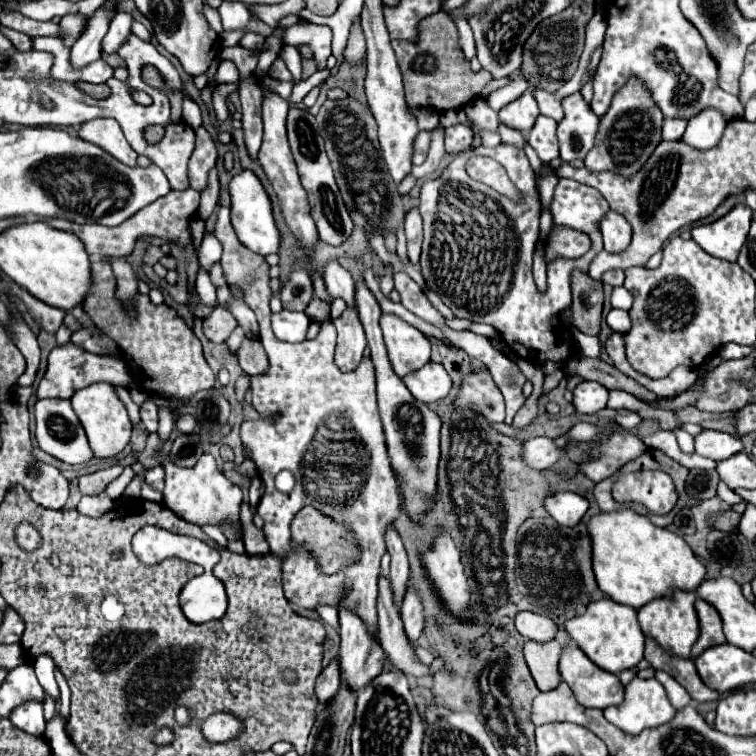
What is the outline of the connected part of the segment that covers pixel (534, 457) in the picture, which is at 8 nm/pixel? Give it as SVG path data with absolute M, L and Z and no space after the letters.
M534 437L524 443L524 461L538 471L550 469L562 455L566 455L568 447L558 447L550 437Z

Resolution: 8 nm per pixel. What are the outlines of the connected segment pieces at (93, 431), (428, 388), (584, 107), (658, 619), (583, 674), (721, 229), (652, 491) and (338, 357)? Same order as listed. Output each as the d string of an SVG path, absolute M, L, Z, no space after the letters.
M96 383L92 387L84 387L84 391L76 391L76 395L72 395L72 409L78 415L90 449L96 457L114 457L118 455L130 441L130 433L132 433L132 423L128 419L126 407L122 405L122 401L116 397L114 387L108 383Z
M426 363L420 371L406 375L404 385L422 403L434 403L444 399L452 389L452 379L440 363Z
M576 91L562 99L564 119L558 123L560 157L564 161L584 159L592 149L600 125L600 117L592 113L582 93Z
M678 591L672 599L662 597L662 599L646 603L642 609L638 609L638 623L642 627L642 633L658 641L664 647L664 651L670 651L676 657L690 659L692 645L696 643L700 635L700 621L694 609L694 601L696 601L696 593Z
M564 647L560 675L584 707L606 709L624 701L624 685L618 675L598 669L578 647Z
M738 203L714 223L706 223L692 229L692 239L708 255L724 261L736 261L738 251L748 235L748 227L750 227L750 207L746 203Z
M636 471L616 481L618 503L640 503L652 515L666 515L676 505L676 489L664 471Z
M346 309L338 319L334 319L334 325L338 329L338 345L334 361L340 367L340 371L344 373L354 371L360 365L366 347L366 337L358 313Z

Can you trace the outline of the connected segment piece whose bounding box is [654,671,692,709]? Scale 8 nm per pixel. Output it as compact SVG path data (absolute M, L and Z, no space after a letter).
M654 671L654 677L664 685L664 689L668 691L670 701L672 701L672 705L674 705L676 709L684 709L684 705L690 705L690 703L692 703L690 695L688 695L672 677L668 677L668 673L664 673L664 671Z

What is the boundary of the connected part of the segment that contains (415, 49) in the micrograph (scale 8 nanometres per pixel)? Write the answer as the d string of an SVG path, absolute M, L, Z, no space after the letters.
M444 11L428 15L424 21L420 21L416 41L392 41L392 49L396 51L406 101L410 107L432 107L436 111L462 109L472 103L472 99L476 99L488 83L494 81L488 71L480 69L476 73L470 69L458 43L458 27Z

